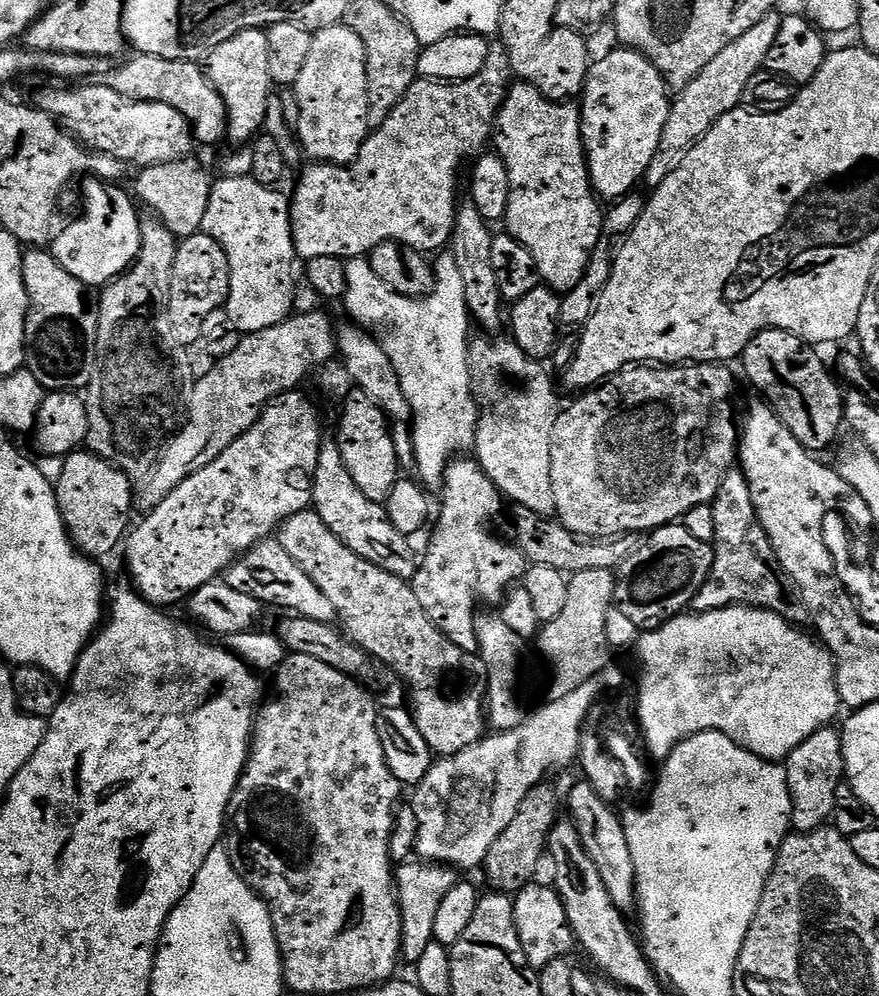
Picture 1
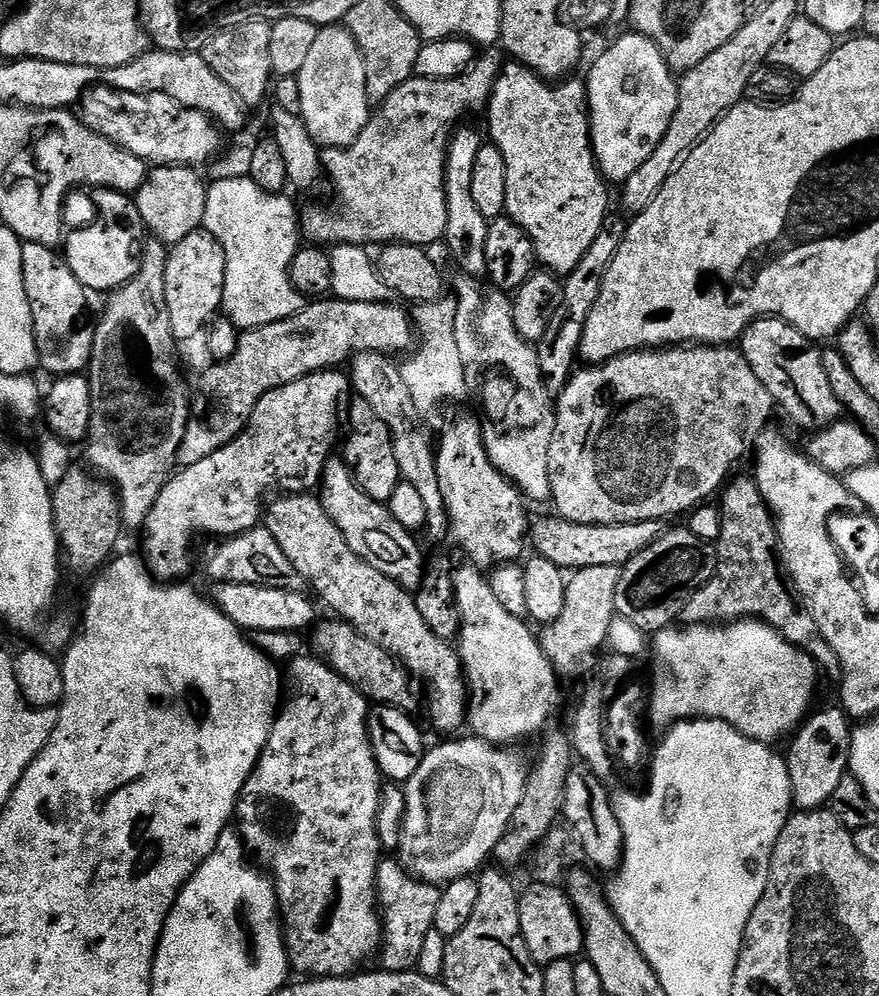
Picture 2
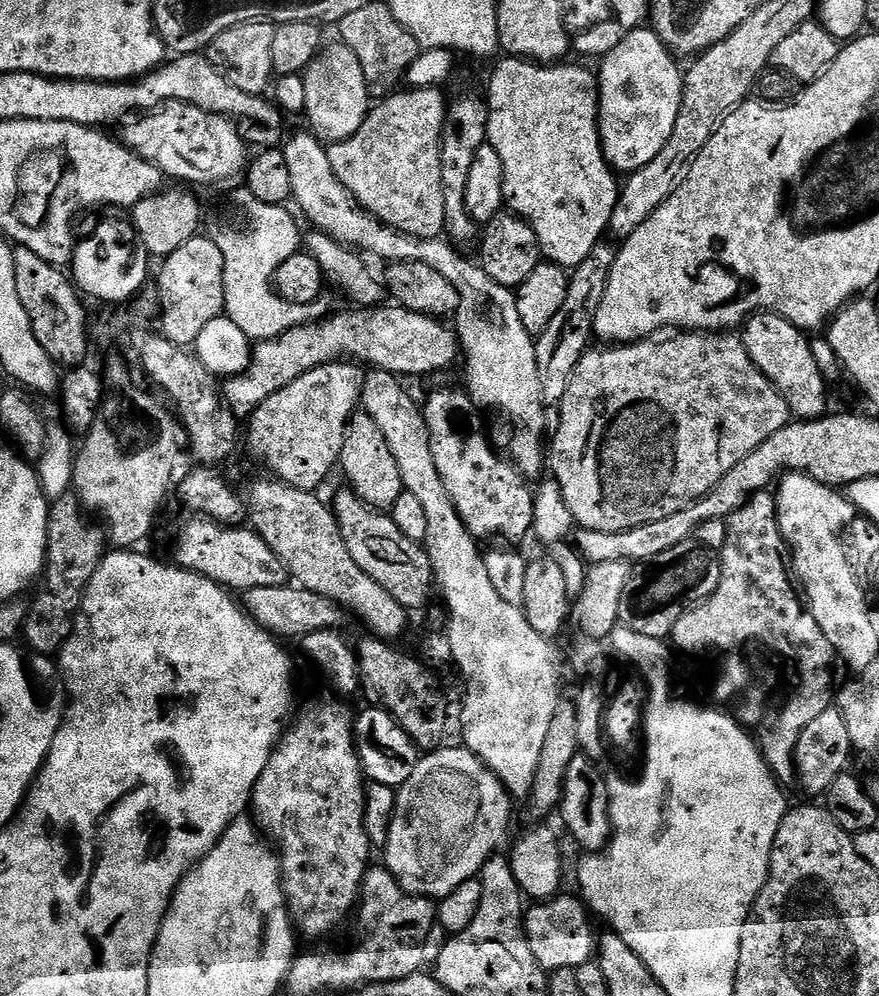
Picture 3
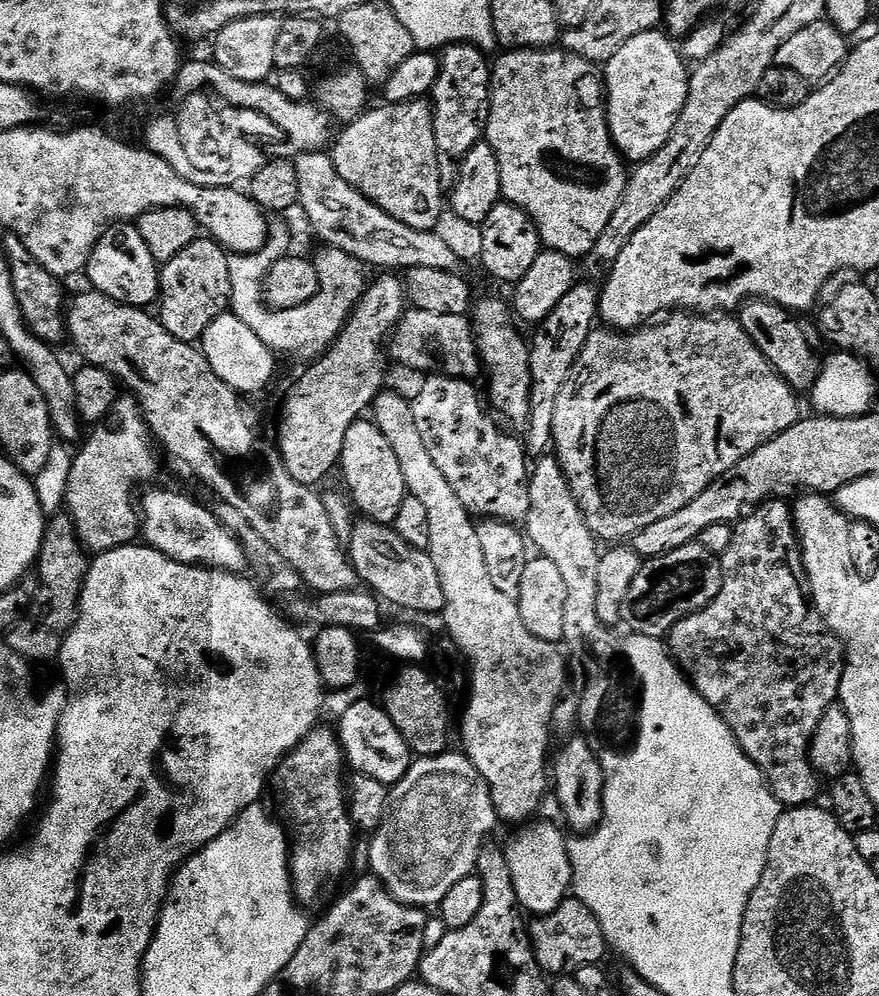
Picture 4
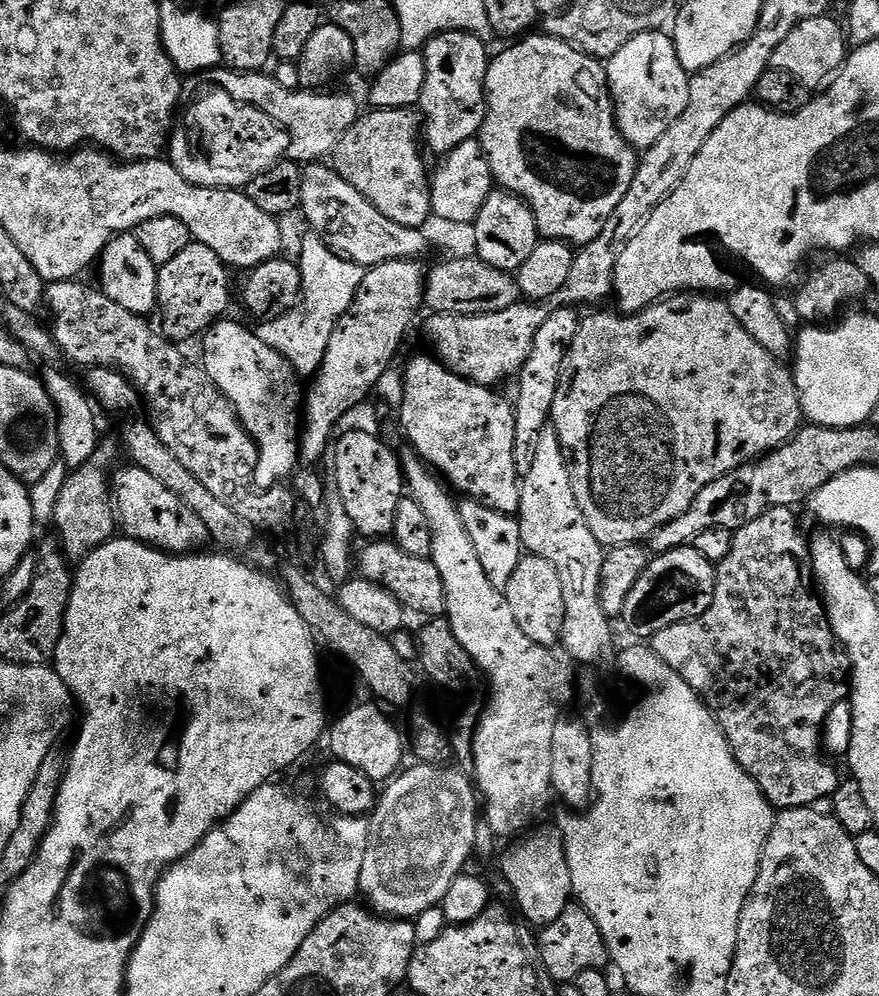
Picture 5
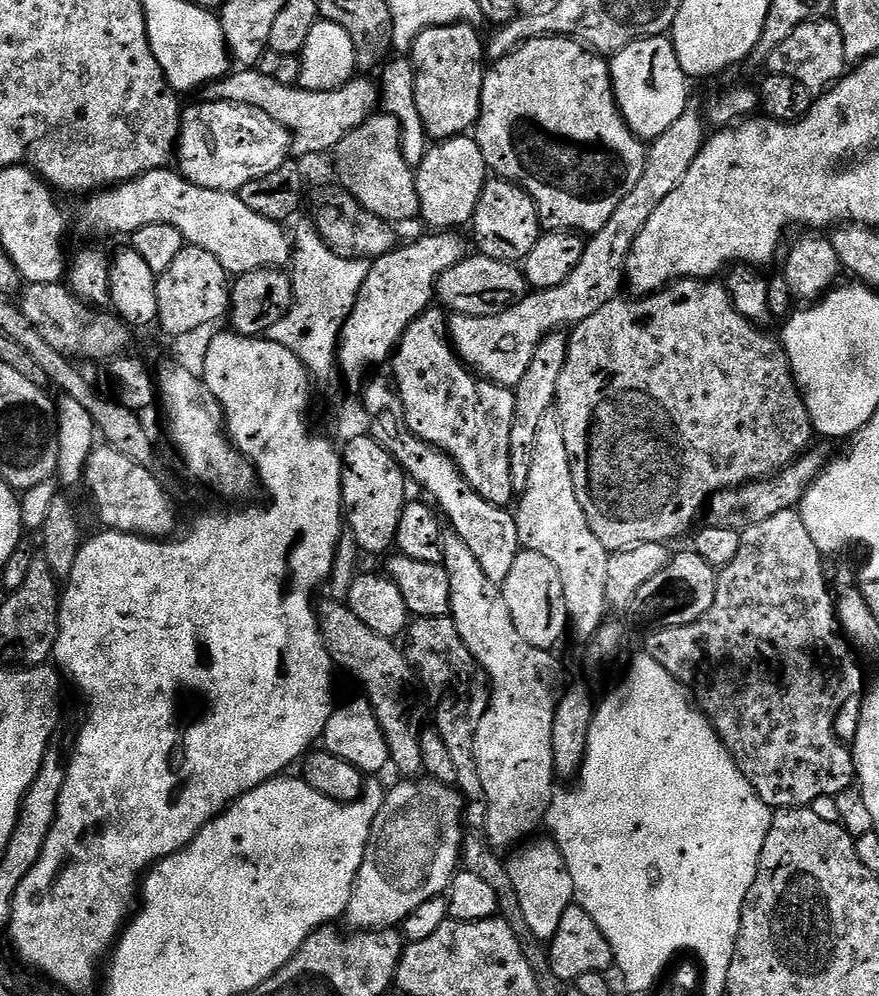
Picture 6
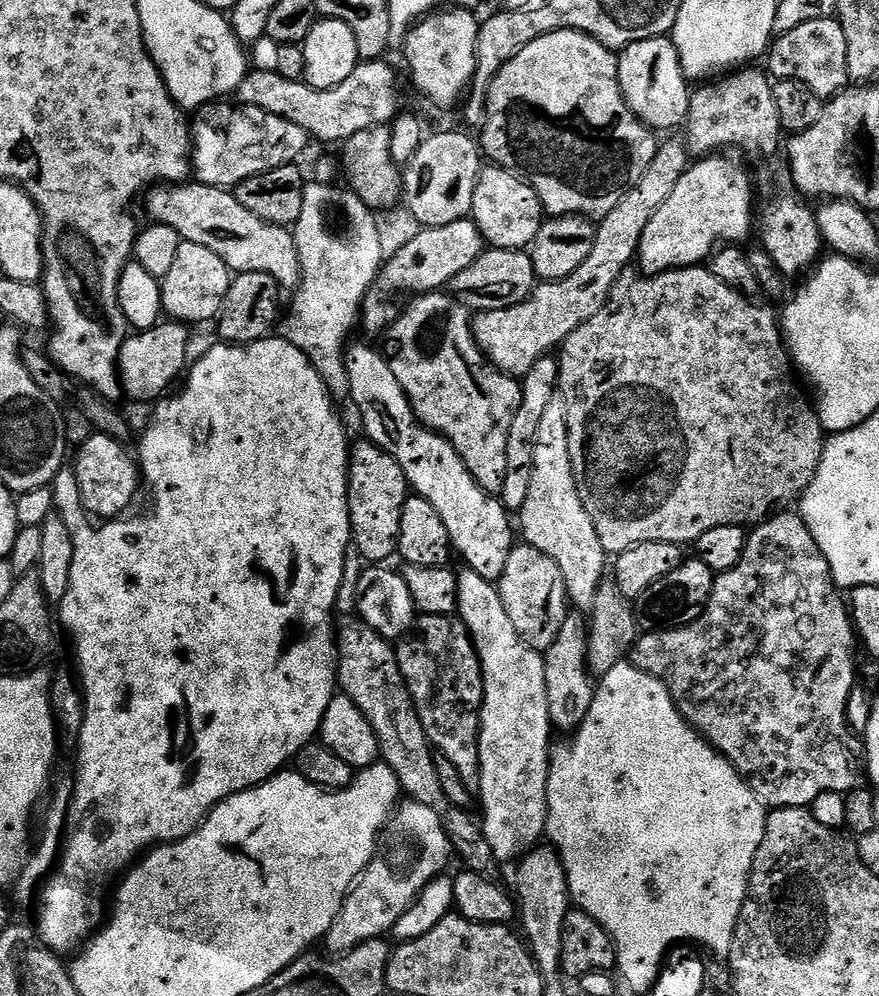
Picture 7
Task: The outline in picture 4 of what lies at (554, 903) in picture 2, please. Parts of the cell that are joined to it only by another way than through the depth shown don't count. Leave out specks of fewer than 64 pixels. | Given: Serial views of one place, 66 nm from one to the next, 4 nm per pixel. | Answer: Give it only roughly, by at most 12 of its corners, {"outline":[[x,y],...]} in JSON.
{"outline":[[566,898],[526,928],[540,971],[603,961],[598,918]]}

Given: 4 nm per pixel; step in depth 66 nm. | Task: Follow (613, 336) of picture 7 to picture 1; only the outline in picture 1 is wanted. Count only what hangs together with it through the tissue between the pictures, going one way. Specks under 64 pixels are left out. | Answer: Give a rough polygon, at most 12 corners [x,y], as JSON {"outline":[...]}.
{"outline":[[727,363],[629,366],[556,419],[576,536],[711,504],[738,456]]}

